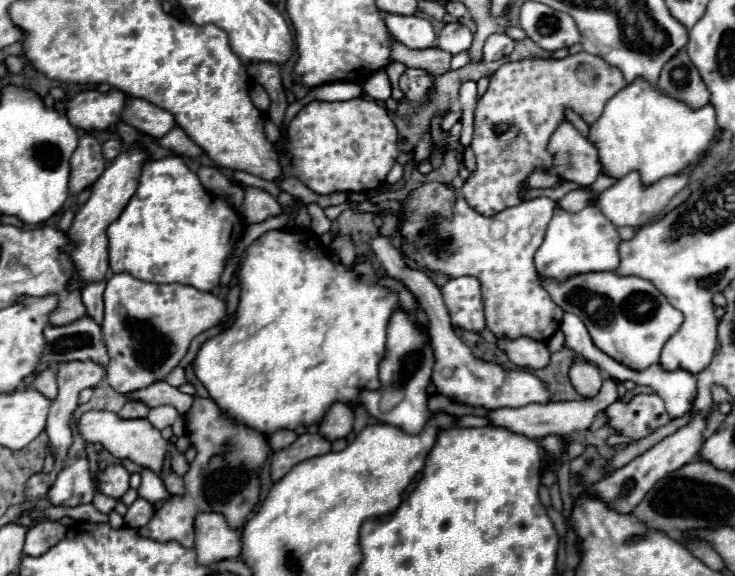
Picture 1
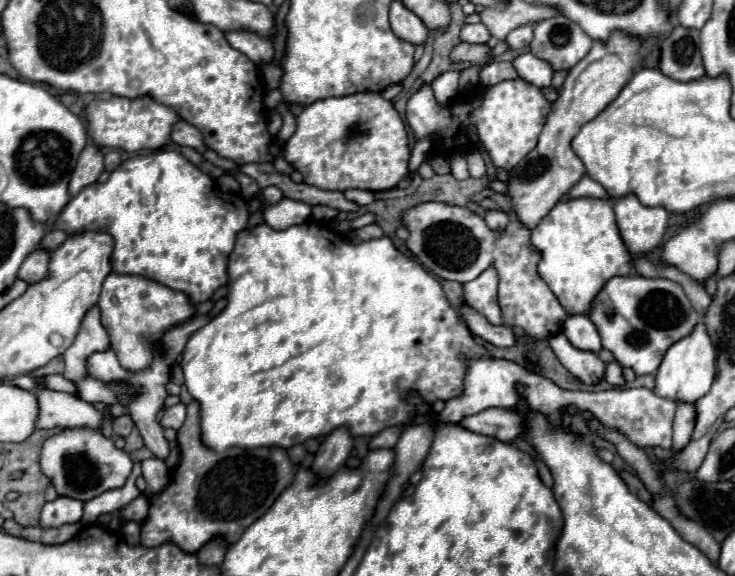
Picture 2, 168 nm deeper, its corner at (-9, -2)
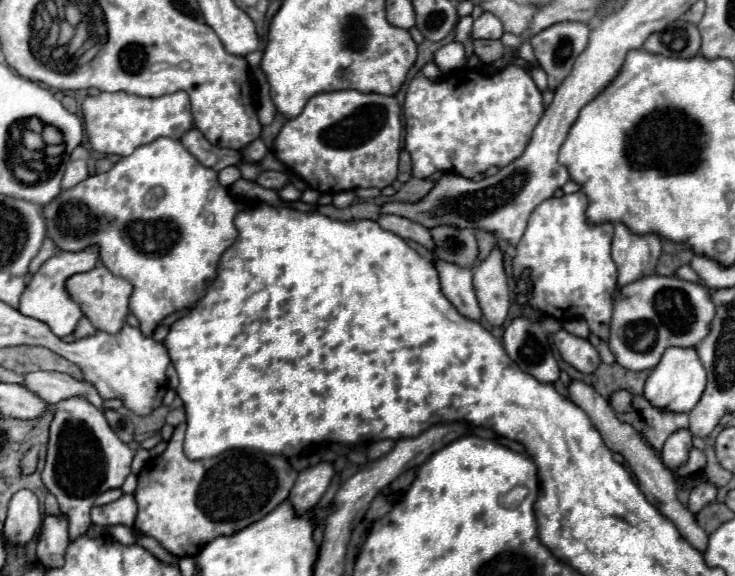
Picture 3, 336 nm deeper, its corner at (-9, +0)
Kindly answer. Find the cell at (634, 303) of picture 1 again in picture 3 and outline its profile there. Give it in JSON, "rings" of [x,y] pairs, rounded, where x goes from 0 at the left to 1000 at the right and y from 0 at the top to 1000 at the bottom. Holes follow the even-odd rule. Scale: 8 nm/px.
{"rings":[[[884,476],[838,503],[827,597],[838,628],[852,642],[884,642],[909,601],[950,601],[963,580],[969,552],[971,528],[961,497]]]}

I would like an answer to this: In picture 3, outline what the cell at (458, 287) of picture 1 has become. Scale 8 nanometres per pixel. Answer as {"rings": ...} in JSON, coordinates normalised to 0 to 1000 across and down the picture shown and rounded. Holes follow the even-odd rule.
{"rings":[[[678,427],[669,431],[661,451],[648,458],[645,503],[653,524],[659,556],[667,566],[683,566],[691,549],[697,510],[691,500],[691,483],[686,476],[686,441]]]}

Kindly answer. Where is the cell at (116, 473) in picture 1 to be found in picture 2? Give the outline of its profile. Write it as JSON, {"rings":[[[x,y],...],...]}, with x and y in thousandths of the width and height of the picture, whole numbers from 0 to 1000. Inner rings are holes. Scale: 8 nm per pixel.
{"rings":[[[87,743],[82,753],[73,753],[60,767],[54,788],[54,813],[60,826],[68,830],[79,861],[120,872],[144,851],[169,844],[171,830],[180,819],[180,799],[169,781],[158,778],[155,764],[144,760],[139,747]],[[139,813],[150,813],[150,819],[141,830],[139,830]]]}

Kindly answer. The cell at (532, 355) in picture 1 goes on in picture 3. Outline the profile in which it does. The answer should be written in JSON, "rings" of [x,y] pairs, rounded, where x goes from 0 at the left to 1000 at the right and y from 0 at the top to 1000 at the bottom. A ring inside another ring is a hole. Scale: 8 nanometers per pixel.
{"rings":[[[593,455],[599,476],[599,497],[604,514],[620,531],[620,538],[637,556],[656,559],[656,542],[642,500],[642,472],[610,455]]]}

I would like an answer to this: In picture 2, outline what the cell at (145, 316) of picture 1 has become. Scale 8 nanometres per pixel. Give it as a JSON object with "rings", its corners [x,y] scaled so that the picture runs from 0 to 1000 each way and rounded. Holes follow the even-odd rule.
{"rings":[[[150,472],[139,493],[133,517],[136,556],[150,583],[150,597],[158,608],[163,632],[174,642],[193,642],[204,635],[207,622],[218,615],[218,601],[210,597],[229,569],[256,556],[264,545],[264,528],[245,507],[229,503],[226,497],[207,490],[193,479],[166,479]]]}

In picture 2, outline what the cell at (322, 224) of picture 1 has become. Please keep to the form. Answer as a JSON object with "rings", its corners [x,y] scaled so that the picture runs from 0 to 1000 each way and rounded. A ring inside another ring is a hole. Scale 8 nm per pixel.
{"rings":[[[487,160],[479,167],[441,170],[416,184],[403,205],[403,229],[386,250],[384,267],[386,278],[414,306],[416,319],[430,323],[435,330],[468,333],[476,326],[490,326],[514,333],[539,326],[539,319],[552,306],[558,257],[552,219],[547,219],[547,205],[533,184],[533,177],[520,170],[517,160]]]}

